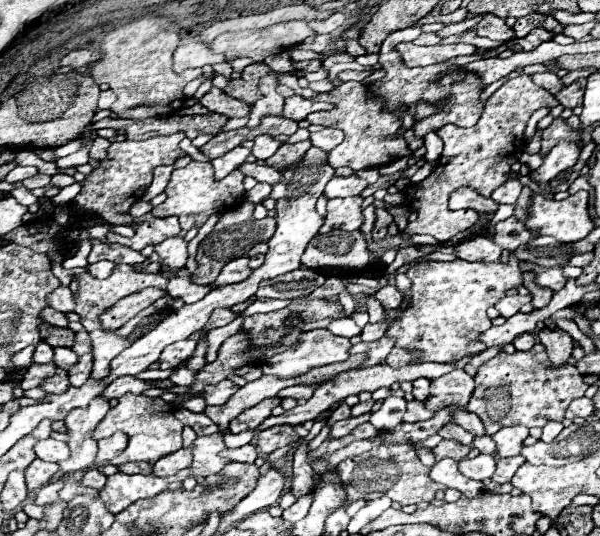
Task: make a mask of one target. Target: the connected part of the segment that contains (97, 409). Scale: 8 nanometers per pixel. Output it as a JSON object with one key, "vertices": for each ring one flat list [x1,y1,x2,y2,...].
{"vertices":[[94,397,94,401,90,401,88,407,72,409,68,413,64,423,66,423,68,435,70,435,68,445,72,449,72,457,68,461,58,463,62,473,86,469,88,465,94,463,98,447,96,447,96,441,90,437,90,431,102,421,102,417,108,413,108,409,110,409,110,405,106,399]]}

